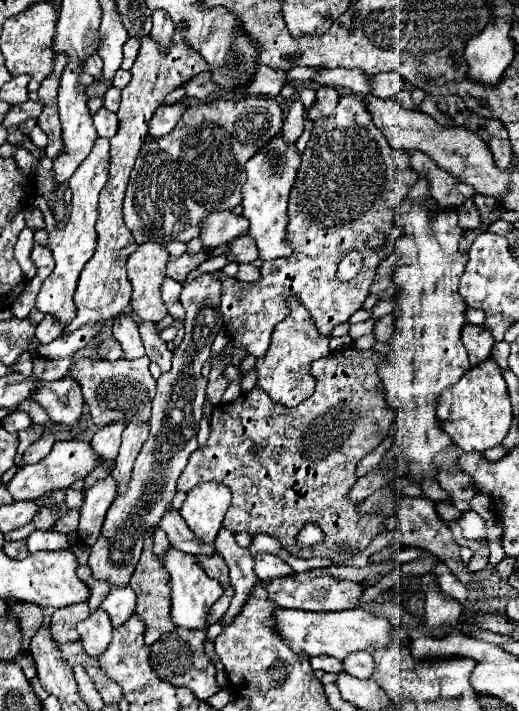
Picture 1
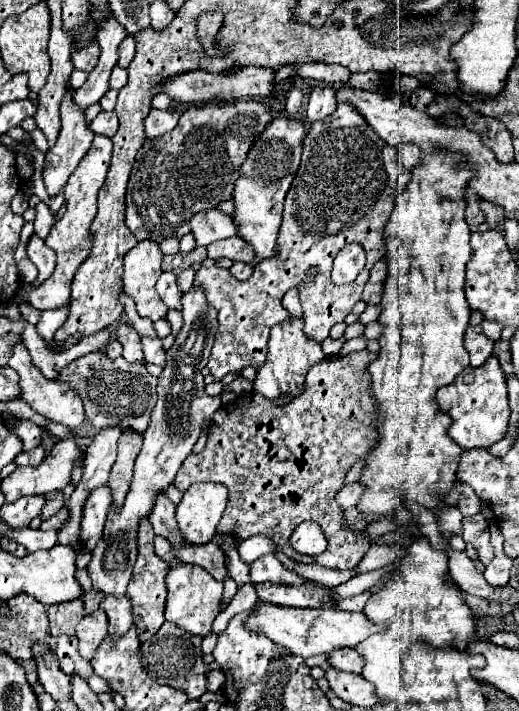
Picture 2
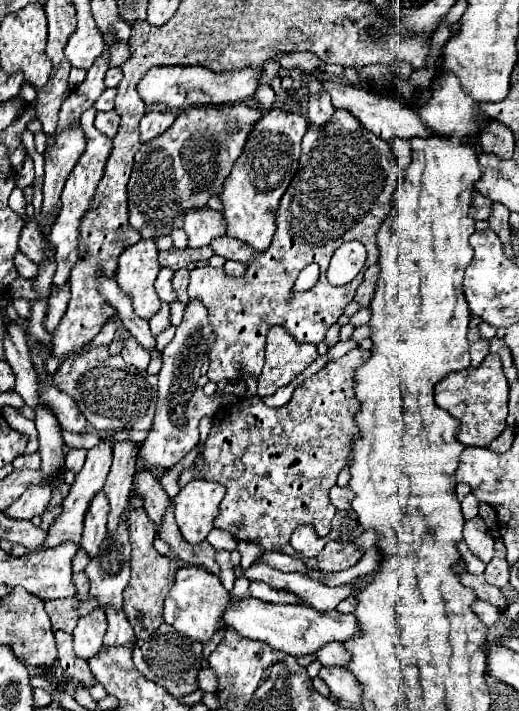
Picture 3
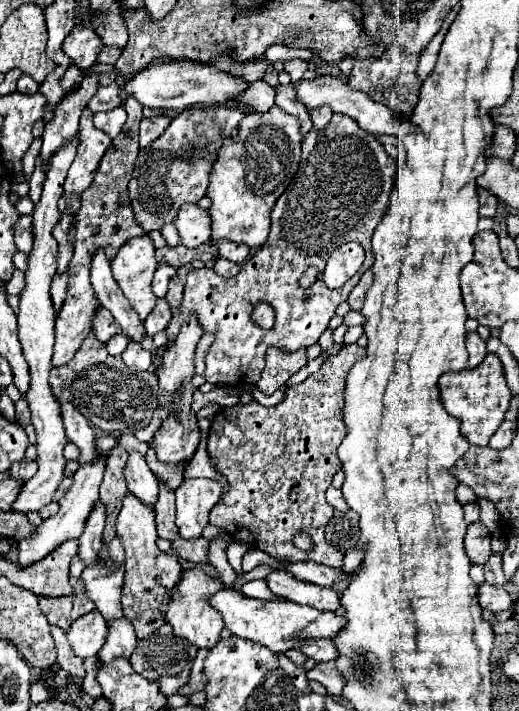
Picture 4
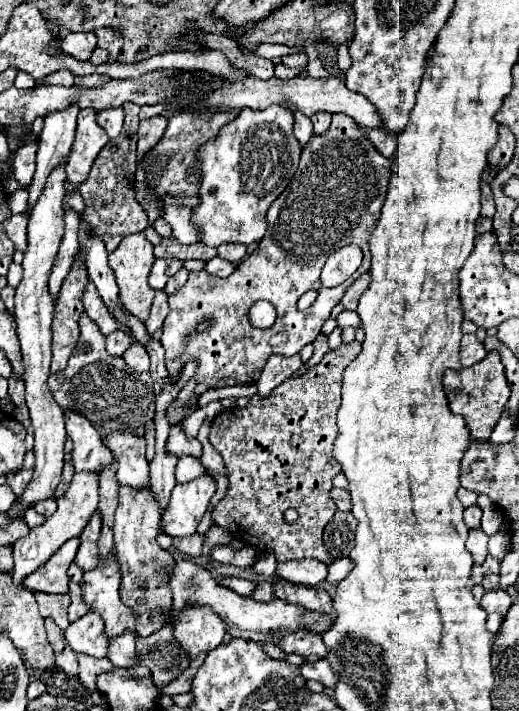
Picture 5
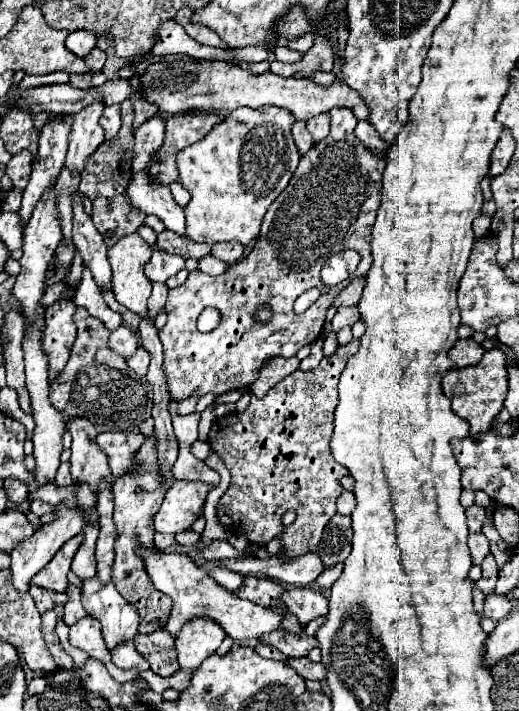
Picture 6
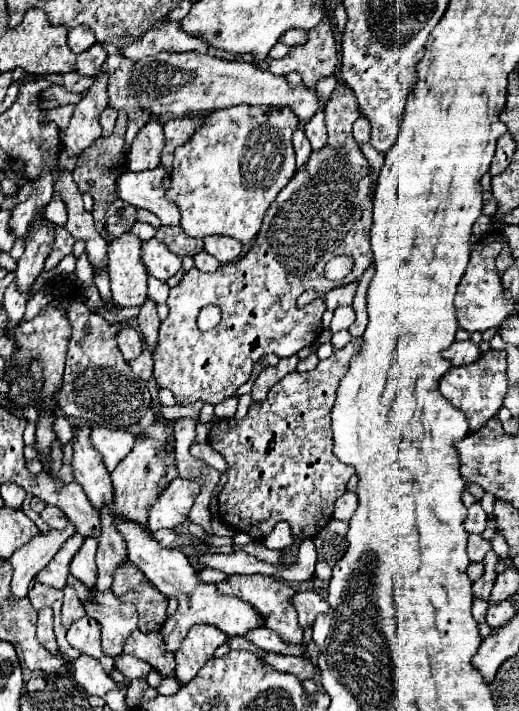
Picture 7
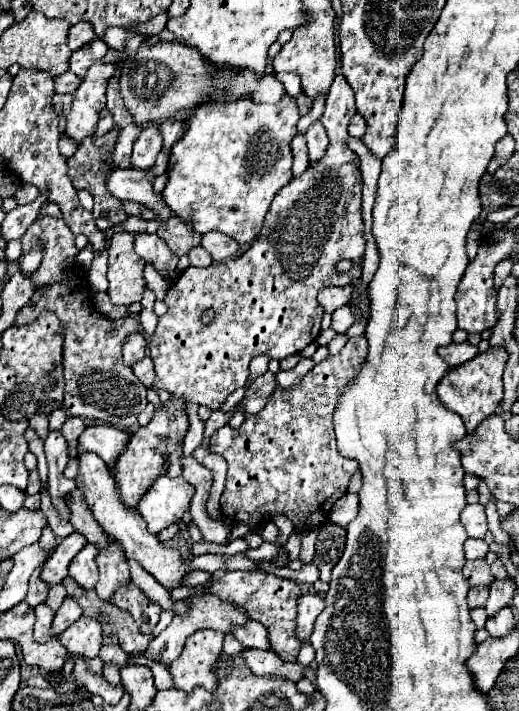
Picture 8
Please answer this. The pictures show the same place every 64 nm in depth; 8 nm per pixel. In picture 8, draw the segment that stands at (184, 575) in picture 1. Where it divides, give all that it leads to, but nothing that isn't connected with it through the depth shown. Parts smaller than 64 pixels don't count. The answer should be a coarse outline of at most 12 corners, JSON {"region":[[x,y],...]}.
{"region":[[200,630],[170,668],[176,690],[218,688],[224,634]]}

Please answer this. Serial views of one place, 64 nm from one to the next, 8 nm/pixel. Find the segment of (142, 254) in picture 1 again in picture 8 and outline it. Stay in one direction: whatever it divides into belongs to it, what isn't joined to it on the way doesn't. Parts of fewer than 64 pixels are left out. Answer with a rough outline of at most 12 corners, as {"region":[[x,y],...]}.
{"region":[[116,232],[108,248],[112,304],[140,302],[144,260],[134,236]]}

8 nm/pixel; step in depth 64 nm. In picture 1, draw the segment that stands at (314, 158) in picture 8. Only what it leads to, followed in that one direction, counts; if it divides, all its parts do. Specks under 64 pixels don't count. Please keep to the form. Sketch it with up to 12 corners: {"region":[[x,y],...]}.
{"region":[[322,86],[308,108],[308,118],[330,116],[338,106],[336,88]]}

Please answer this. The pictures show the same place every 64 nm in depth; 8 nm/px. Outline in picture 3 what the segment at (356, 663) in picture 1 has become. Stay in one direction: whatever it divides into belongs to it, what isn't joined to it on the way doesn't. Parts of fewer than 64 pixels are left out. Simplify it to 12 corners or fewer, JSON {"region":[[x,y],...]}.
{"region":[[340,642],[326,644],[314,656],[322,666],[346,666]]}

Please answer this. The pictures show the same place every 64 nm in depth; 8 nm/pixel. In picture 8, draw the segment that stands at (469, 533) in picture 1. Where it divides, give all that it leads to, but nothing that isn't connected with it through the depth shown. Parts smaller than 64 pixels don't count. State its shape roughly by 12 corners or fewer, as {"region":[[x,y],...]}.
{"region":[[468,538],[464,554],[468,560],[484,558],[488,544],[484,540]]}

